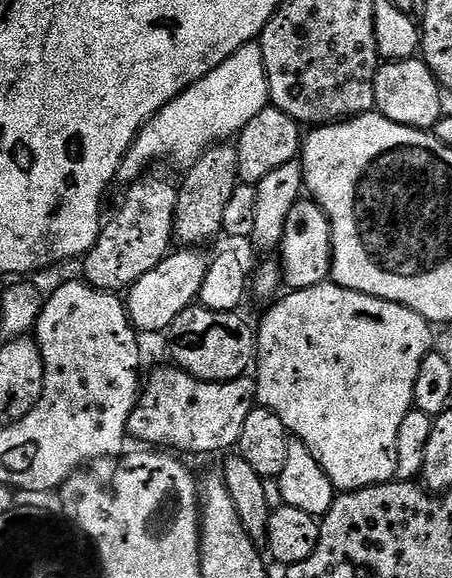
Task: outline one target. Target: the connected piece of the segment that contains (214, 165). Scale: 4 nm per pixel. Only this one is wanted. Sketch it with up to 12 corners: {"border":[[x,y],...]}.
{"border":[[216,144],[179,186],[174,241],[203,248],[223,234],[237,148]]}

